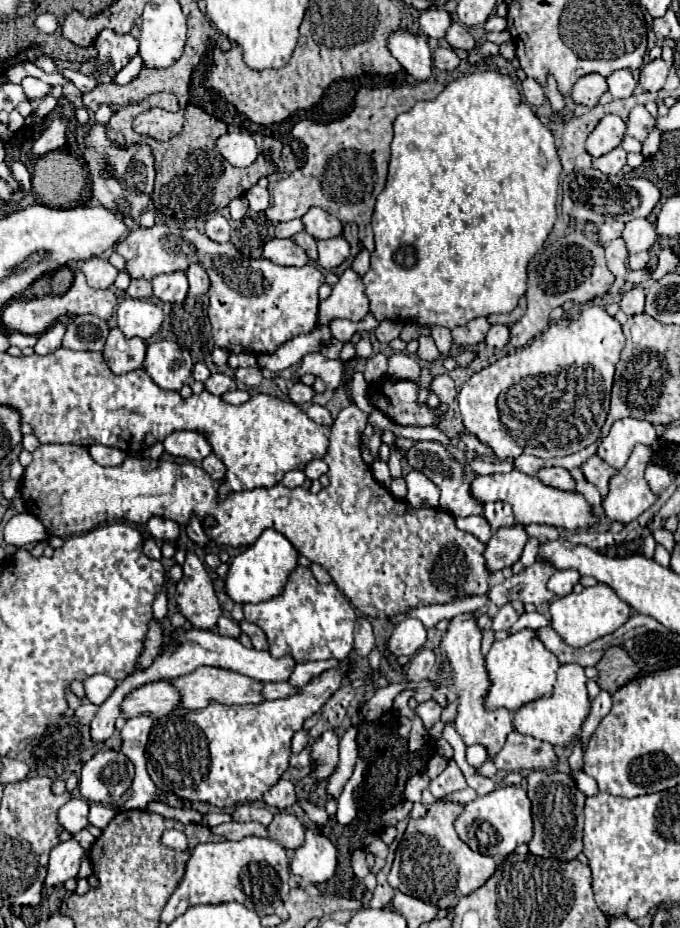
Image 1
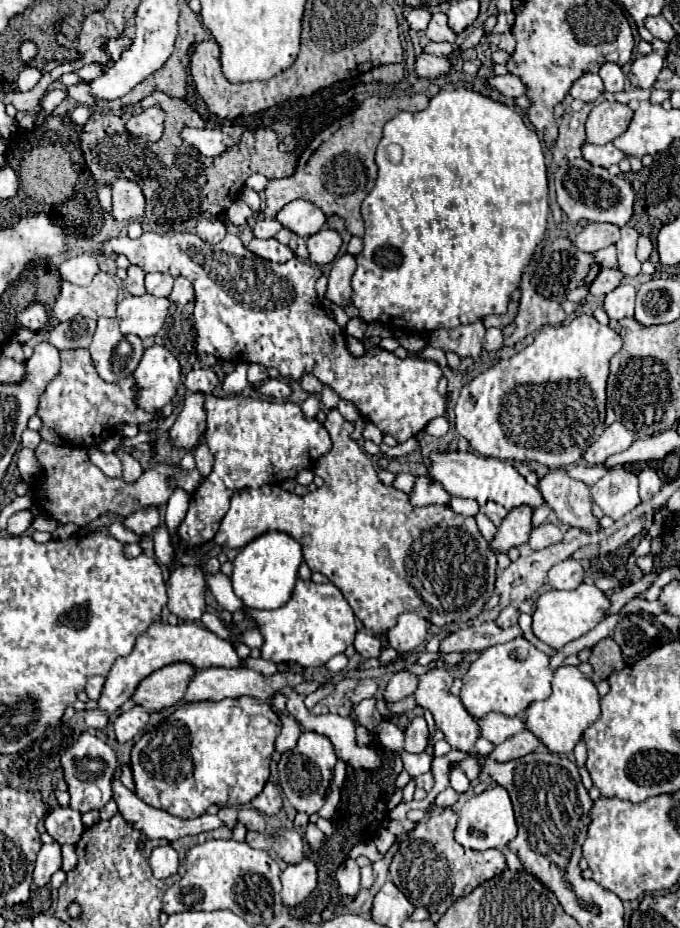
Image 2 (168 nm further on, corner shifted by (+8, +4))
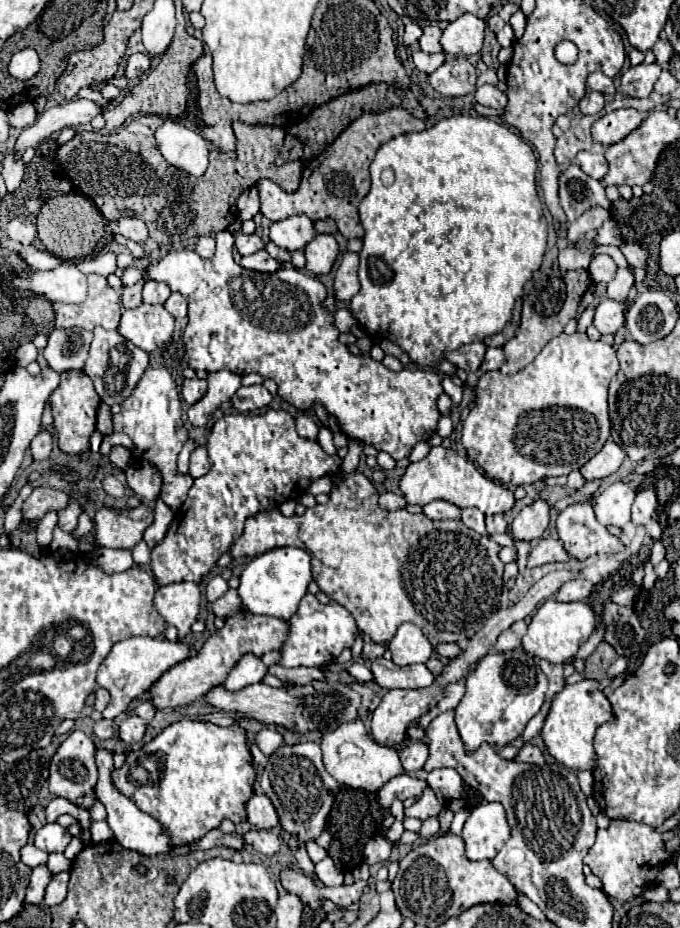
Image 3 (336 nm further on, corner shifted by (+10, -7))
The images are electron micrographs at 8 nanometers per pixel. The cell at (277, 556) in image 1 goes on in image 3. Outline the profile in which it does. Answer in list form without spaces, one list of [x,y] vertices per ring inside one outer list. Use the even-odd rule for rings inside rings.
[[[274,548],[260,556],[256,556],[240,576],[238,594],[242,604],[252,614],[266,614],[282,620],[290,620],[298,610],[300,600],[308,592],[308,584],[312,582],[312,564],[310,554],[302,548]]]

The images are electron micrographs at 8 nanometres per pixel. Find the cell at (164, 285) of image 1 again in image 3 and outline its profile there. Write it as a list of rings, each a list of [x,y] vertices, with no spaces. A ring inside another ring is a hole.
[[[148,280],[142,290],[143,302],[146,304],[164,304],[170,296],[170,288],[164,282]]]

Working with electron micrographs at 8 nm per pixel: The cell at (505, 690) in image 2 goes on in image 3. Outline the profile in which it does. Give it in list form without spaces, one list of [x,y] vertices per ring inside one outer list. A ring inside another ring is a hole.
[[[522,646],[510,652],[486,654],[466,676],[466,694],[456,706],[456,726],[464,750],[472,754],[482,742],[498,748],[514,742],[526,728],[526,722],[544,704],[546,690],[548,680],[544,672]]]

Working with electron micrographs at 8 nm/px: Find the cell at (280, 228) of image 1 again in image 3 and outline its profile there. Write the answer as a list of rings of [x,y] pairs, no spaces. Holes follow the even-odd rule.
[[[238,230],[232,236],[234,236],[234,246],[240,252],[240,256],[248,256],[248,254],[254,254],[264,248],[264,242],[258,234],[244,234]]]

